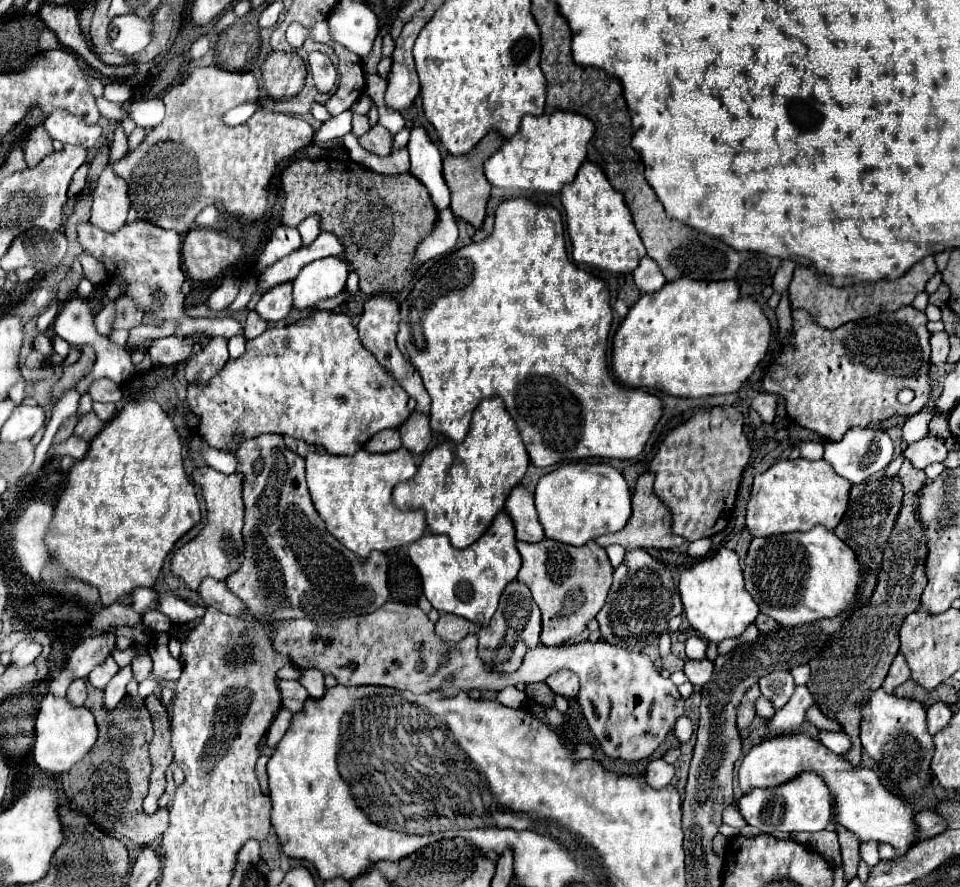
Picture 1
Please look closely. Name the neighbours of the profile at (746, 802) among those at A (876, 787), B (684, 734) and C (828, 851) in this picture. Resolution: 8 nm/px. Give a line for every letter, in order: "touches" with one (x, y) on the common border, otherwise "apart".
A: touches (796, 776)
B: apart
C: touches (808, 832)

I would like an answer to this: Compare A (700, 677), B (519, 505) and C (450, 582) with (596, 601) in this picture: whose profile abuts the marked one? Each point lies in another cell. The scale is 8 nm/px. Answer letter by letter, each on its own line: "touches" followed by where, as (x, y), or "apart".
A: apart
B: touches (530, 542)
C: touches (520, 559)

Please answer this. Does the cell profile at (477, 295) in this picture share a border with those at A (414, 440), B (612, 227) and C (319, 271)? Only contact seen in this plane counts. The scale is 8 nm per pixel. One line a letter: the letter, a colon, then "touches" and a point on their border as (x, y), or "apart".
A: touches (429, 423)
B: touches (581, 265)
C: apart

